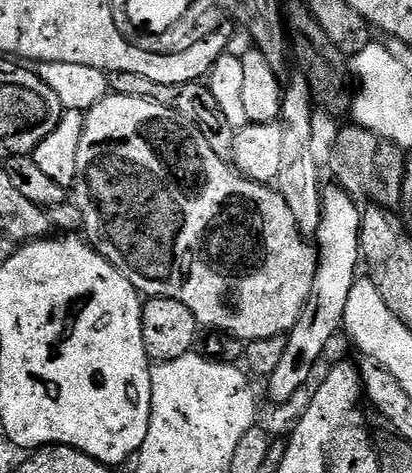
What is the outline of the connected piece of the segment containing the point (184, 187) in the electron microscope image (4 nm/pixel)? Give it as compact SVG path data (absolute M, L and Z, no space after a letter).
M113 93L95 103L95 107L85 113L85 126L79 139L79 156L75 162L75 171L77 174L71 190L71 201L83 213L82 230L88 244L92 245L99 255L106 257L136 287L138 293L146 298L175 299L175 303L183 303L183 307L187 307L187 311L195 315L198 326L222 329L246 343L255 339L271 339L271 335L280 333L288 334L289 330L295 327L299 311L303 311L303 303L307 303L311 295L311 283L317 270L317 250L300 233L283 195L278 193L276 188L260 185L259 182L238 173L226 158L220 157L213 150L209 140L192 121L181 117L173 109L148 101L146 97L128 97Z

